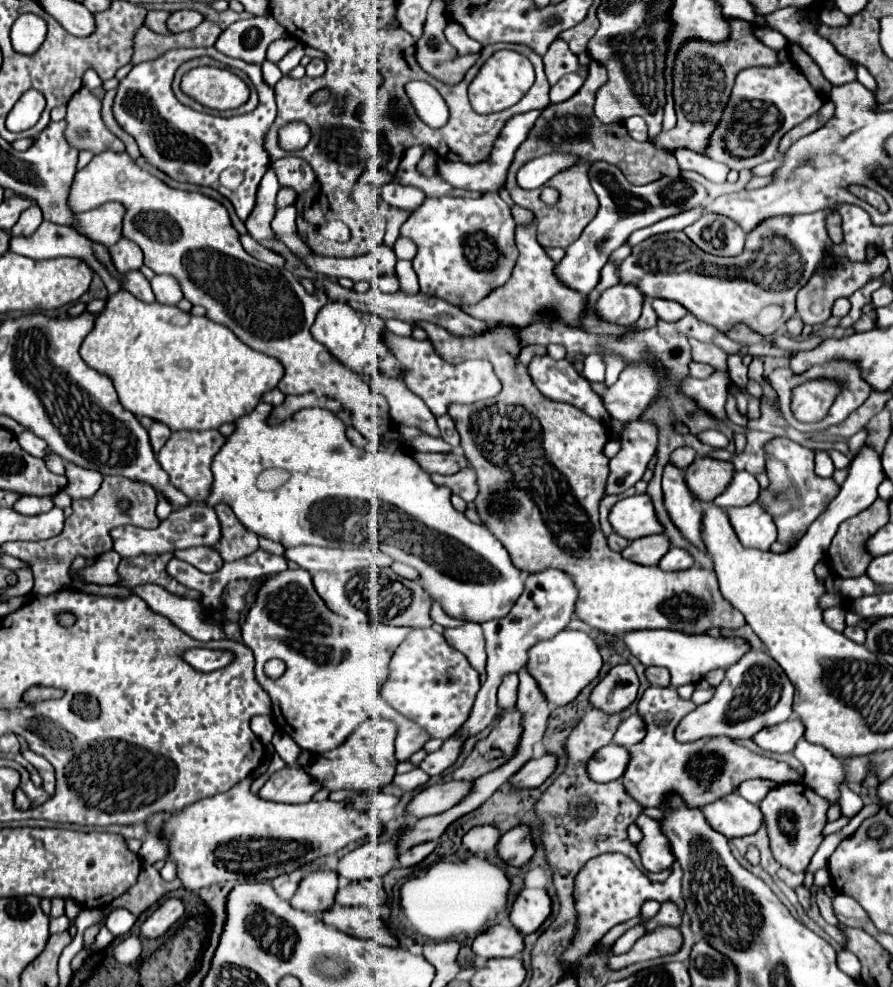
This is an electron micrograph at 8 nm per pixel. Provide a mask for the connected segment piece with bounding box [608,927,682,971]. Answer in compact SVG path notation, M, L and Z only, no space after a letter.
M658 927L652 933L646 933L644 937L640 937L628 953L618 955L618 957L614 957L614 955L608 957L608 969L616 971L616 969L622 969L622 967L640 963L640 961L650 961L650 959L656 959L656 957L664 957L666 953L672 955L680 949L680 945L682 945L680 929Z

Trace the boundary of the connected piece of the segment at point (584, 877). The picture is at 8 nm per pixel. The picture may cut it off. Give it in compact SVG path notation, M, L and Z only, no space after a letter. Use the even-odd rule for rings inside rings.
M604 853L590 859L580 873L576 875L574 883L574 907L576 907L576 935L572 943L566 947L560 963L572 963L584 957L614 925L624 923L628 919L640 917L640 907L648 899L656 899L658 903L670 901L676 903L678 909L684 907L680 895L680 879L682 869L678 863L672 865L672 875L664 883L650 881L642 871L634 867L634 863L622 853Z

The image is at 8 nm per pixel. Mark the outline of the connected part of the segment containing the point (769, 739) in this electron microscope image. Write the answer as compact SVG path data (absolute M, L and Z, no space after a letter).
M788 719L784 723L778 723L776 727L764 727L764 731L758 731L758 735L754 735L752 741L764 751L788 753L802 739L802 735L804 725L798 719Z

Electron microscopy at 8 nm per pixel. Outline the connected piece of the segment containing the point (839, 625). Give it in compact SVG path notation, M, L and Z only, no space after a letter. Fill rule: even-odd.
M832 607L823 611L824 622L838 632L845 629L845 609L843 607Z

